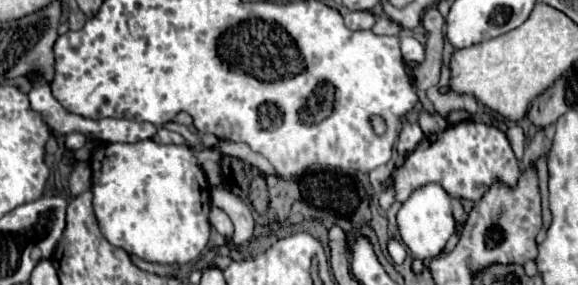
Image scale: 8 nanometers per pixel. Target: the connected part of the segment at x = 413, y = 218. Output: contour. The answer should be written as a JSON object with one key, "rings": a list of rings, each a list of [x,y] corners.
{"rings":[[[428,183],[424,187],[416,189],[408,197],[408,201],[400,207],[400,211],[396,215],[400,237],[402,237],[402,243],[412,251],[414,257],[432,259],[444,249],[446,241],[450,239],[450,235],[456,229],[450,201],[452,199],[446,195],[446,191],[442,191],[442,187],[438,187],[436,183]]]}

